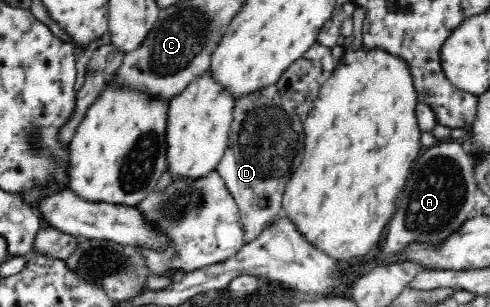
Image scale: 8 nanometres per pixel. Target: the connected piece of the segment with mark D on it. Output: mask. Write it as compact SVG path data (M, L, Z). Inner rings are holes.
M317 42L296 62L292 62L276 82L236 97L233 121L229 132L229 147L221 156L216 169L224 179L230 194L238 203L244 225L244 243L256 238L266 223L282 214L282 201L286 185L304 158L304 119L312 108L314 98L318 96L318 90L330 78L335 66L331 49Z

